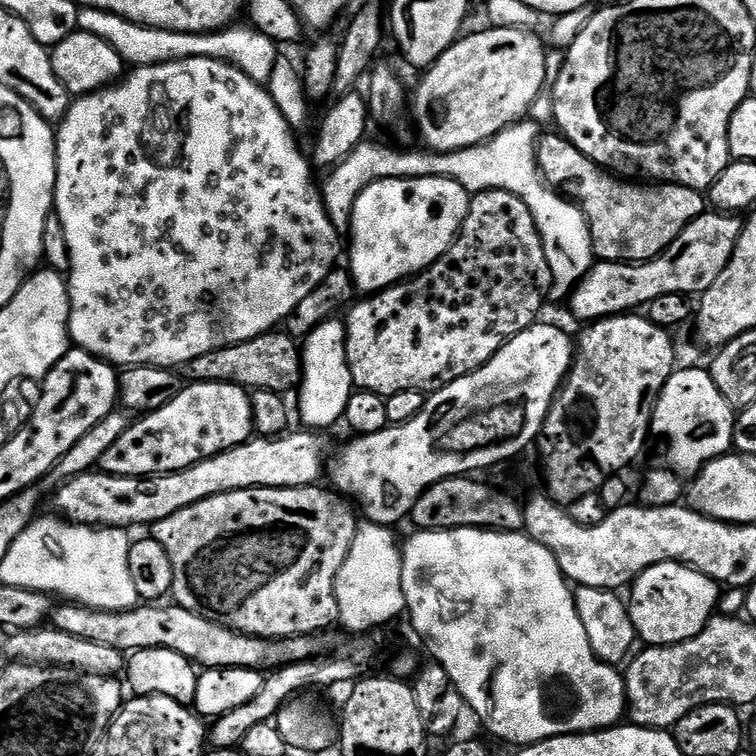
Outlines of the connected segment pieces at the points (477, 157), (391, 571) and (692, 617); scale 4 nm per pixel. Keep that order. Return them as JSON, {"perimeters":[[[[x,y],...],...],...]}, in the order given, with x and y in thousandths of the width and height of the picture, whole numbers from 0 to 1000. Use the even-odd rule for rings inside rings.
{"perimeters":[[[[698,163],[677,164],[643,189],[604,201],[533,201],[513,190],[476,189],[460,208],[438,224],[433,231],[434,239],[427,239],[426,258],[437,294],[442,294],[446,304],[464,303],[468,267],[476,261],[479,251],[484,251],[484,246],[501,238],[546,238],[583,233],[606,241],[606,246],[615,249],[620,257],[669,251],[690,262],[690,267],[701,272],[701,283],[706,283],[706,294],[714,306],[717,325],[722,331],[722,341],[730,358],[729,390],[750,393],[786,348],[780,299],[766,269],[747,262],[720,242],[714,221],[709,217],[709,193],[714,189],[717,171],[709,164]]],[[[481,690],[471,700],[471,710],[463,722],[463,733],[458,733],[458,743],[452,743],[452,754],[447,754],[444,766],[444,790],[450,798],[448,824],[474,839],[485,839],[496,831],[507,829],[524,813],[536,808],[534,782],[532,780],[532,743],[534,731],[530,716],[517,697],[507,693]]],[[[888,741],[866,746],[853,754],[833,774],[836,790],[829,790],[831,811],[841,829],[841,840],[853,853],[872,854],[907,849],[923,839],[948,813],[954,774],[910,746]]]]}

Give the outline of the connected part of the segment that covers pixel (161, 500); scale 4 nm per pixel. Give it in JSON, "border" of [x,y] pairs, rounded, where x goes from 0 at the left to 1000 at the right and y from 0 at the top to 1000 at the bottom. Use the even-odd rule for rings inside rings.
{"border":[[[386,569],[362,578],[340,575],[320,590],[294,595],[294,601],[283,601],[246,622],[213,630],[147,630],[140,623],[123,622],[74,647],[73,676],[99,693],[175,701],[179,693],[200,696],[214,690],[214,685],[225,685],[225,680],[235,680],[235,675],[246,675],[246,669],[257,669],[283,653],[327,646],[410,646],[425,639],[434,587],[423,578],[427,575],[401,570]]]}

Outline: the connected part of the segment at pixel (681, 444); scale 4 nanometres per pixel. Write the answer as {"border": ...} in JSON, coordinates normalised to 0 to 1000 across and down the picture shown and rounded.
{"border":[[[905,487],[890,491],[862,549],[862,571],[884,581],[888,618],[906,631],[919,631],[940,608],[964,602],[974,575],[975,546],[944,511],[940,491]]]}

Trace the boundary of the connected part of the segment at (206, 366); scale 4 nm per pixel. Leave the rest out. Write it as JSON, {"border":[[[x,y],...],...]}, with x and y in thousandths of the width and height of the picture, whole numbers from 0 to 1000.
{"border":[[[361,437],[335,450],[266,468],[246,483],[246,492],[254,496],[255,504],[266,508],[312,508],[316,513],[340,519],[381,521],[401,499],[402,474],[393,446],[382,444],[376,437]]]}

